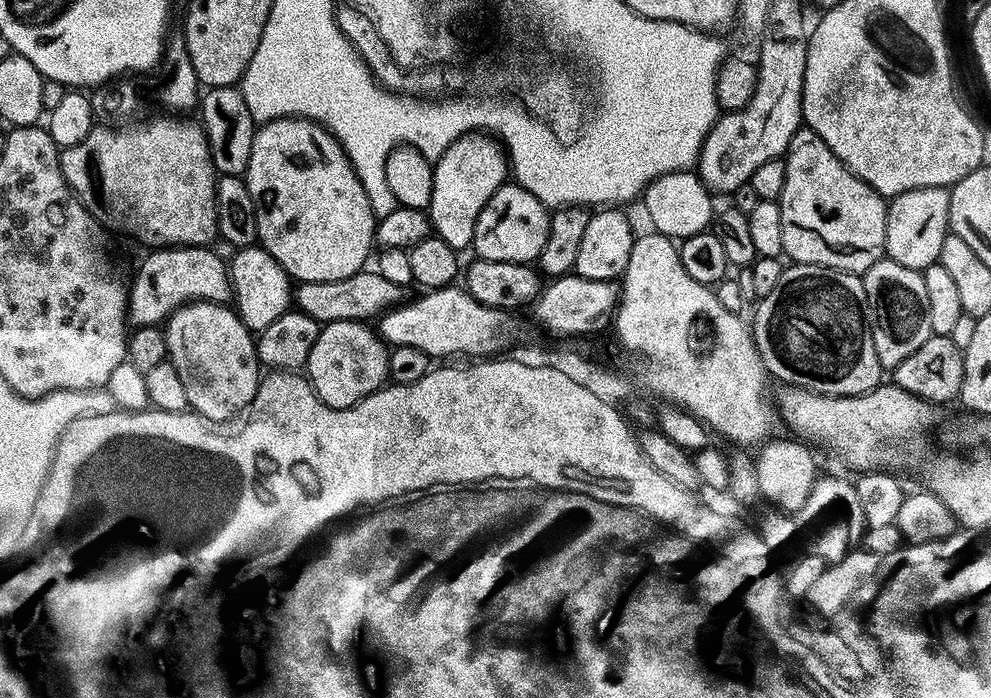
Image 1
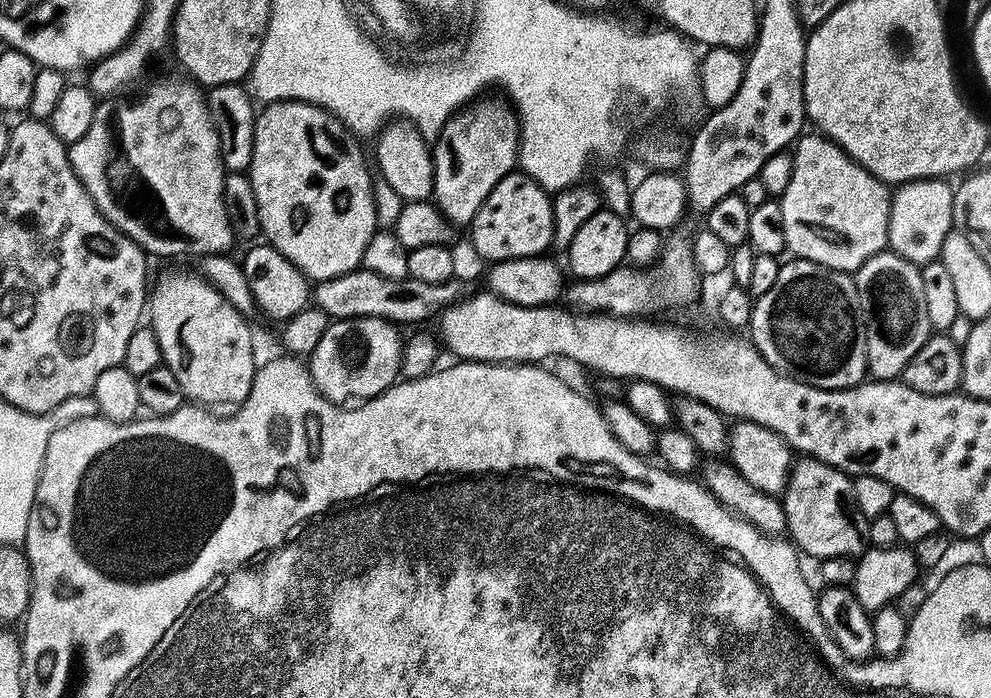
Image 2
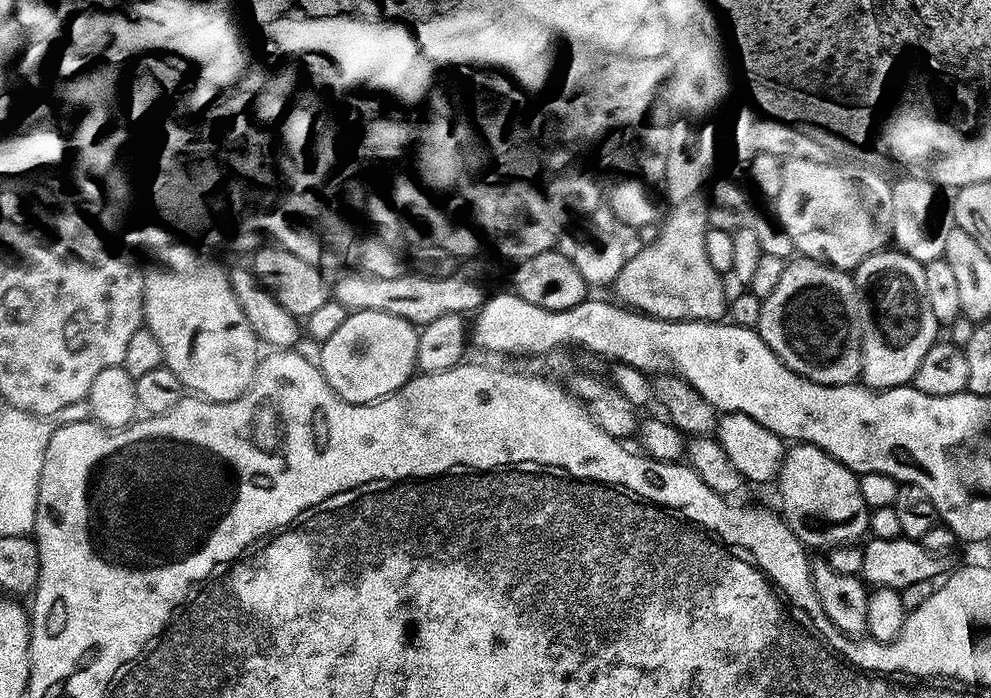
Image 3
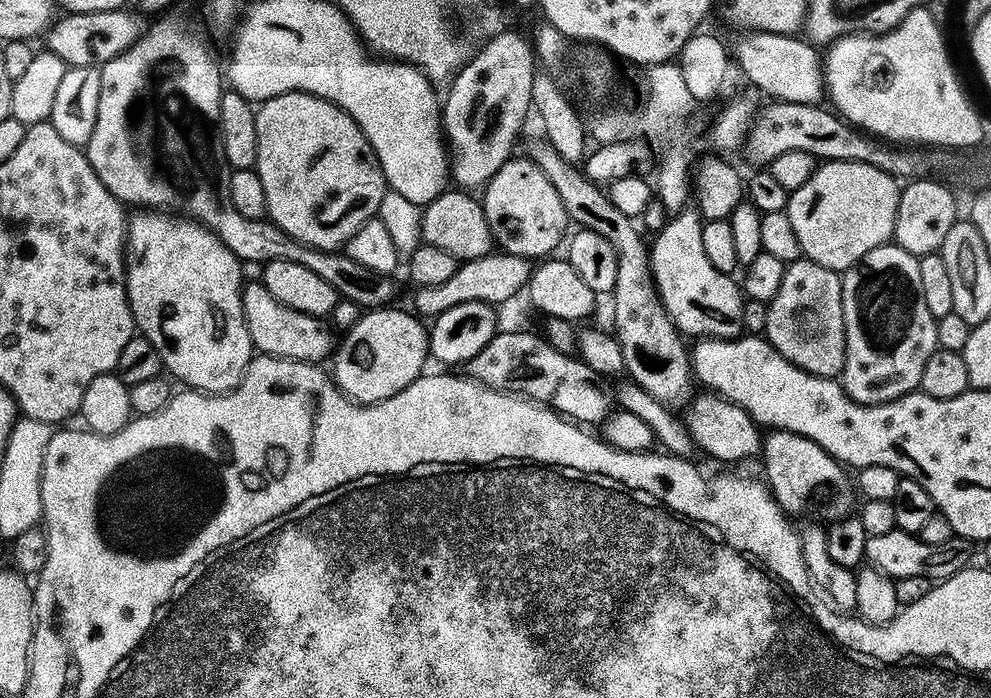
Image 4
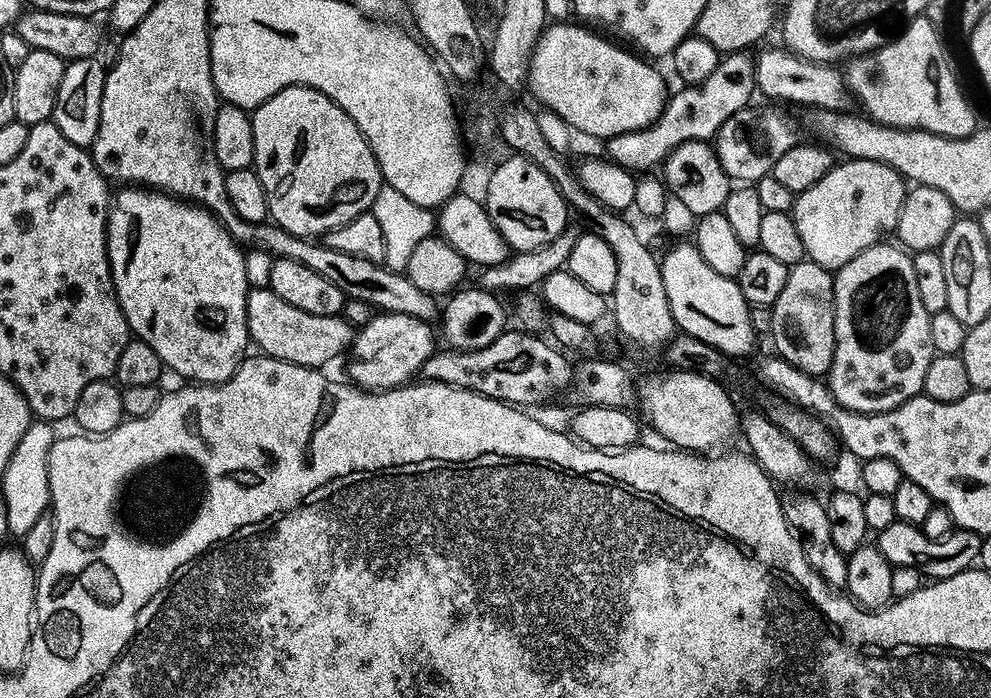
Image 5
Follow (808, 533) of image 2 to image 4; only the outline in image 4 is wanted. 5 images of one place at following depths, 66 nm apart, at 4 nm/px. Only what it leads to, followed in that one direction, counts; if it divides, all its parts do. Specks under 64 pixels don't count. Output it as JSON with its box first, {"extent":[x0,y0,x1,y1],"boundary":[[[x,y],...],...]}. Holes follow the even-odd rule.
{"extent":[762,430,858,522],"boundary":[[[772,430],[762,440],[763,460],[763,479],[780,509],[789,517],[817,516],[815,519],[820,522],[839,522],[853,515],[858,504],[857,489],[851,479],[848,481],[845,465],[822,450],[818,442],[802,434]]]}

